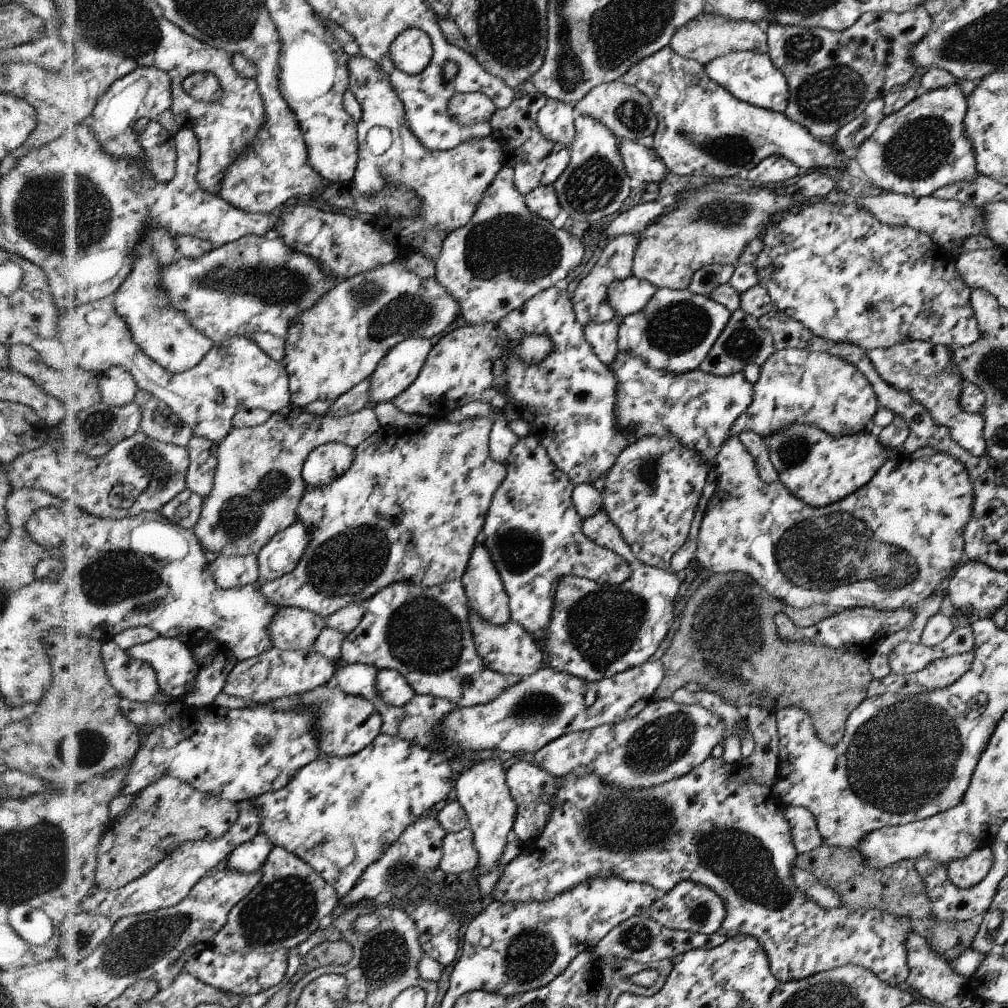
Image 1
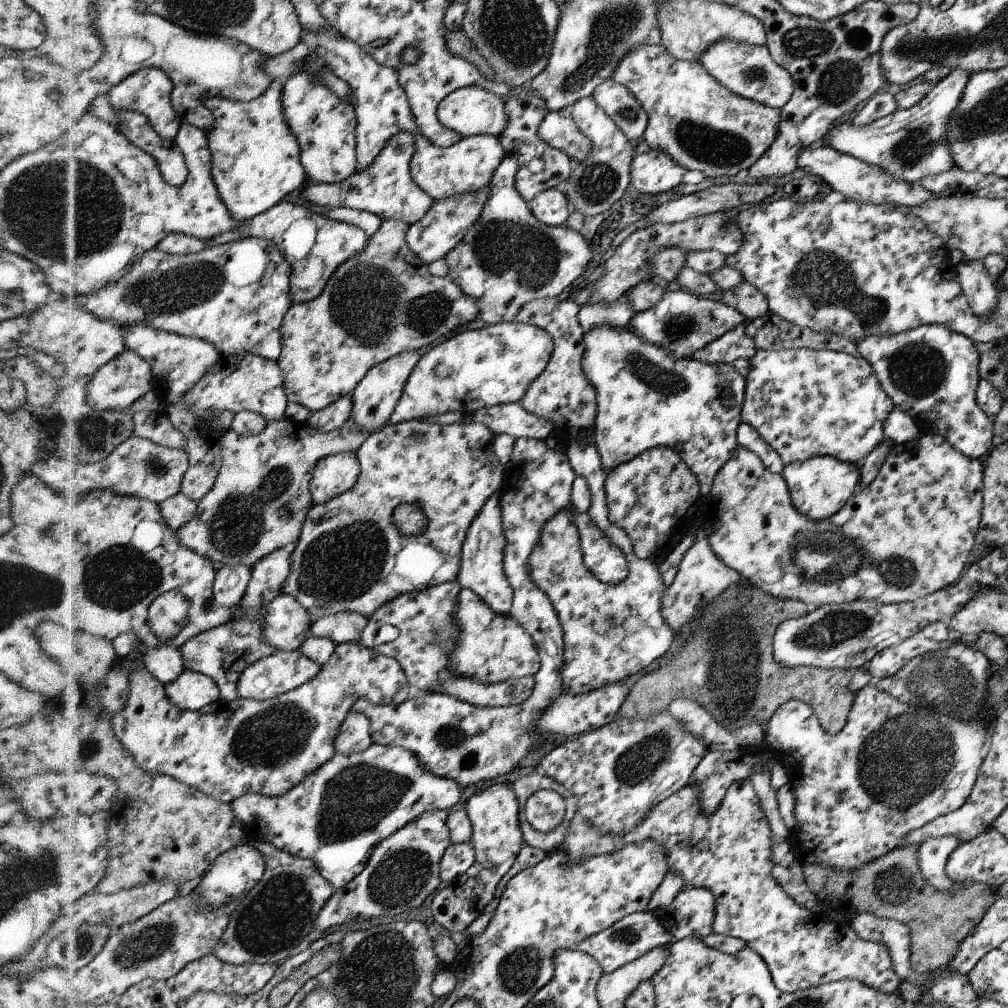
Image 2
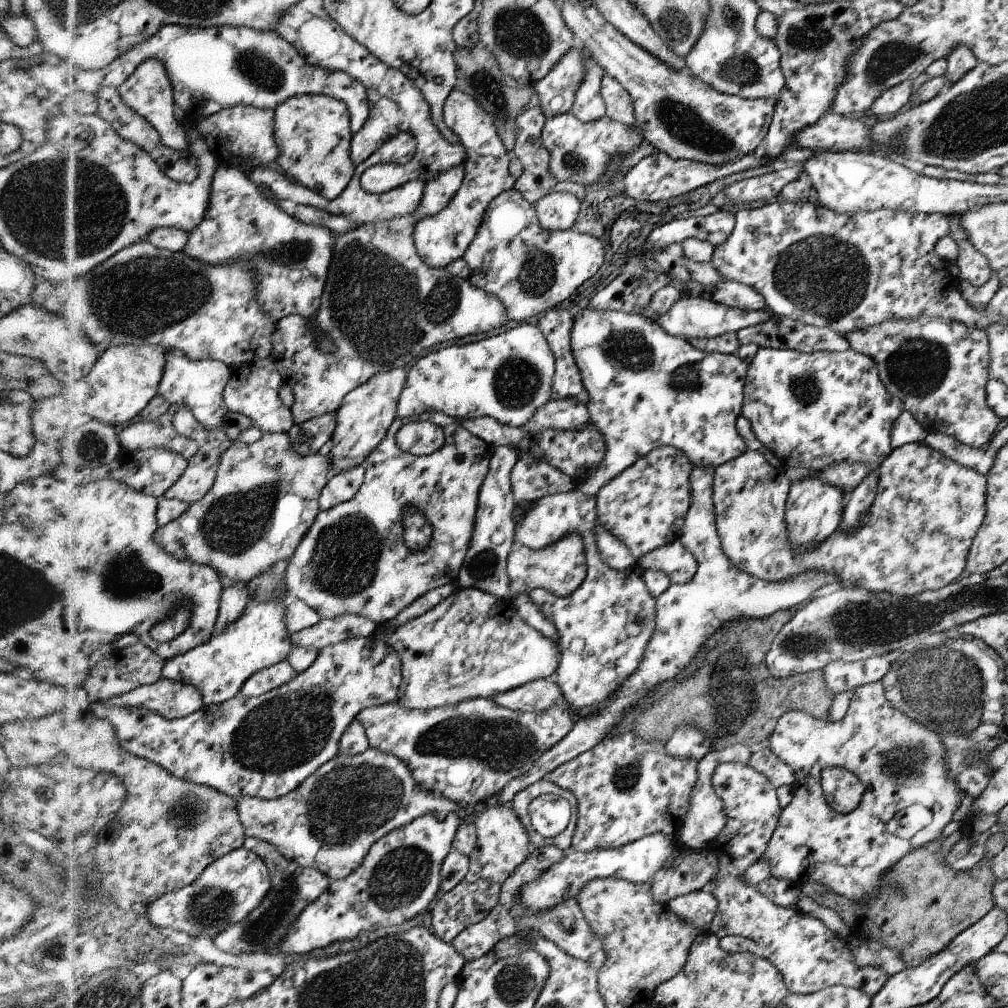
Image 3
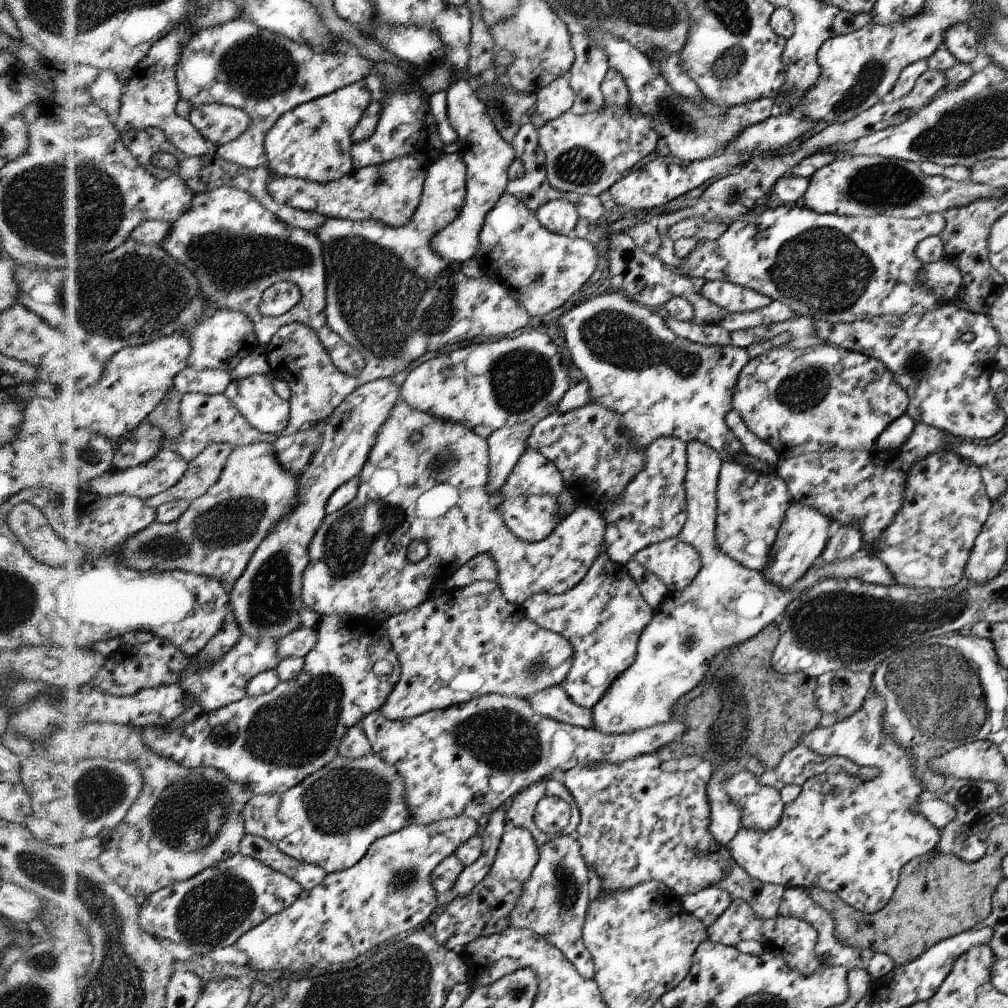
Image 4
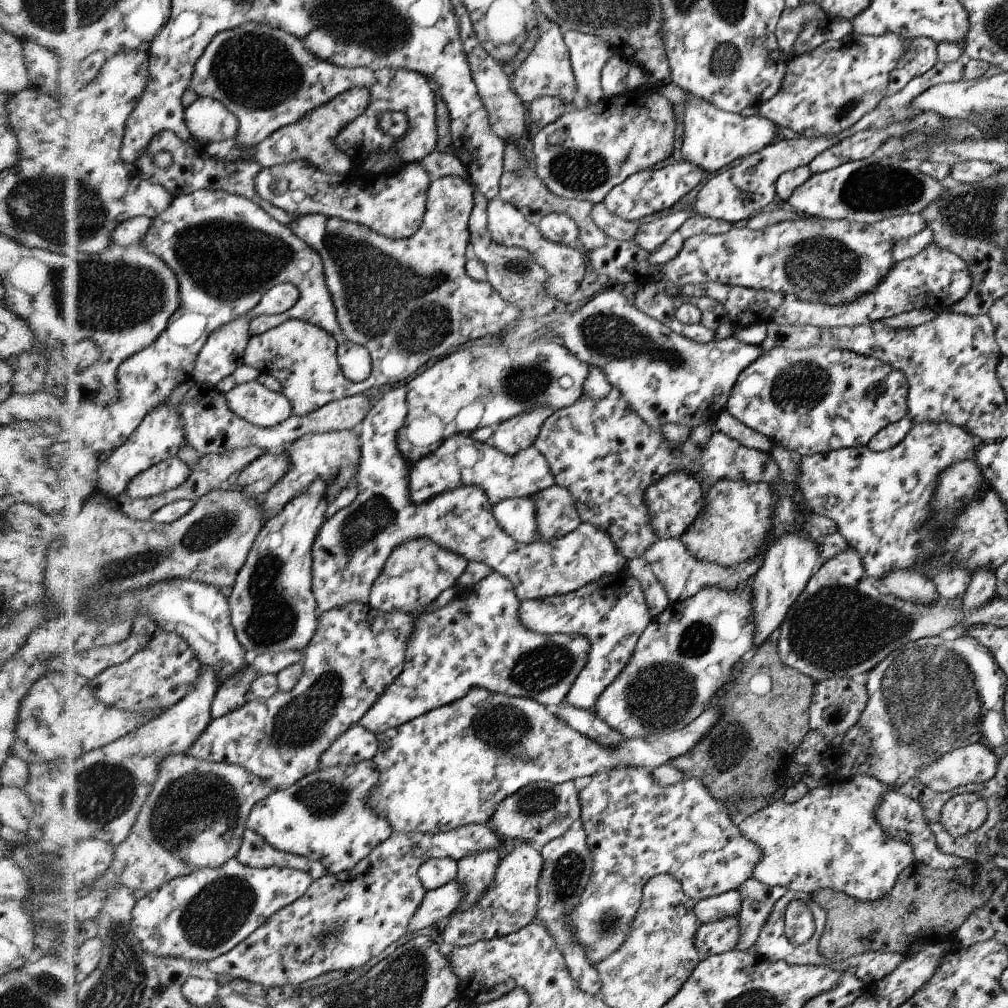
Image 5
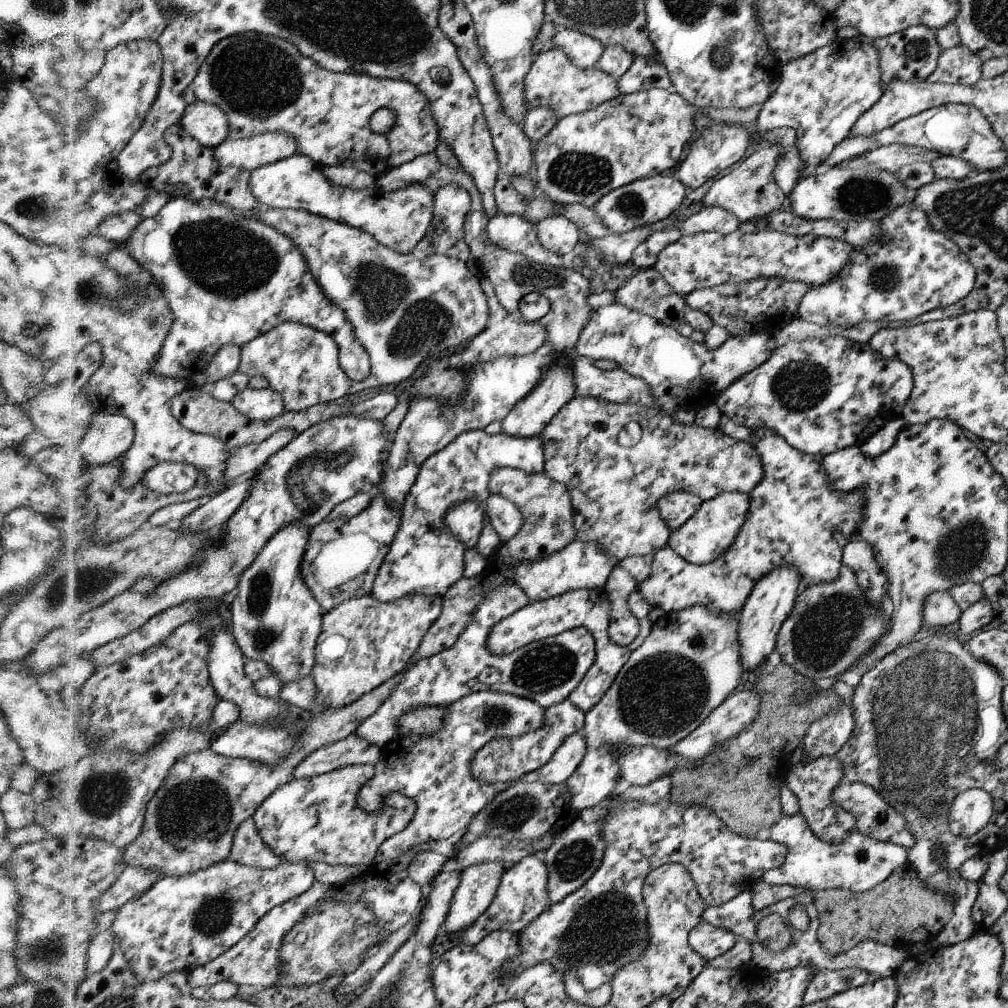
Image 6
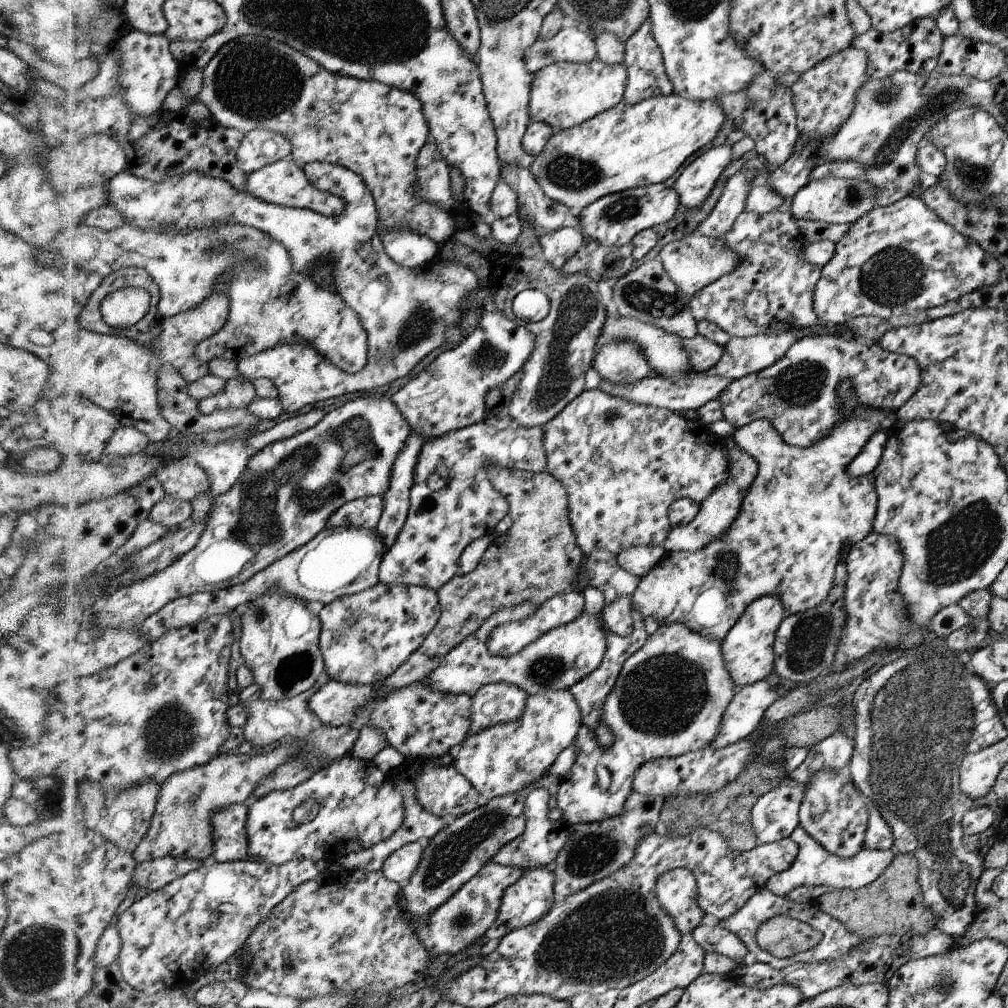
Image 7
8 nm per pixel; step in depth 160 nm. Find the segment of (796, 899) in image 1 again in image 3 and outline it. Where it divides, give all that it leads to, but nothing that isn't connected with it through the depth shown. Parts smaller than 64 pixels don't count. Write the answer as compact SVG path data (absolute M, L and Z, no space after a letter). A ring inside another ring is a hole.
M721 763L715 767L711 777L713 795L719 797L724 804L726 821L720 833L708 844L706 852L717 855L718 871L712 878L709 890L717 899L718 905L715 916L707 928L707 932L716 935L718 939L729 935L745 937L756 942L758 956L768 959L781 974L784 980L783 991L793 991L795 994L809 994L831 985L844 985L872 997L879 992L887 982L886 971L866 965L859 968L854 955L846 950L844 942L833 936L819 919L805 917L801 912L791 907L780 907L765 898L760 891L742 882L740 874L760 856L768 846L773 832L776 830L780 814L783 810L776 797L776 788L770 780L760 772L743 763Z

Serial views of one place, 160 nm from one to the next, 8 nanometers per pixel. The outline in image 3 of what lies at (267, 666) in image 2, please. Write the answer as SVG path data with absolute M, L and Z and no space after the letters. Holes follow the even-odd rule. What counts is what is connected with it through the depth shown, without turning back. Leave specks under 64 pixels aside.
M288 660L283 661L279 664L264 668L259 673L255 673L245 682L241 693L246 697L258 697L291 682L291 679L298 674Z

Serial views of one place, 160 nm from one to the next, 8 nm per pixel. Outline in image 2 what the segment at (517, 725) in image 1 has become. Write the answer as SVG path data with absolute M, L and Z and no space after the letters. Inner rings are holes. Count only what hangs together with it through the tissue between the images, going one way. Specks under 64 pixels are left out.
M609 683L601 689L583 693L580 695L571 695L562 692L544 713L544 716L538 721L536 731L541 740L549 738L550 734L561 734L561 736L569 736L569 734L582 734L587 731L600 729L616 718L616 714L620 706L627 697L628 688L621 683Z

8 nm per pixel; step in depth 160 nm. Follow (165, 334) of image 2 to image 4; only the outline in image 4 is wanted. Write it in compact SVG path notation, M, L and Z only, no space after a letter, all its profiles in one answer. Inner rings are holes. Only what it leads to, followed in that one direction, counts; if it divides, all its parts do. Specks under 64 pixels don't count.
M189 366L182 370L174 381L173 388L179 394L187 392L201 392L208 395L224 393L233 382L230 378L230 371L222 369L195 370Z

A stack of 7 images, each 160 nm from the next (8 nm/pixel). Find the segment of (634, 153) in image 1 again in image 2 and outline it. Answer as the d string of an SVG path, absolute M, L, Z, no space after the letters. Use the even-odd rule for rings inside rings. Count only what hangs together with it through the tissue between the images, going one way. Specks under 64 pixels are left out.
M650 150L634 158L630 186L637 192L661 194L682 183L681 176L685 171L685 167L664 152Z

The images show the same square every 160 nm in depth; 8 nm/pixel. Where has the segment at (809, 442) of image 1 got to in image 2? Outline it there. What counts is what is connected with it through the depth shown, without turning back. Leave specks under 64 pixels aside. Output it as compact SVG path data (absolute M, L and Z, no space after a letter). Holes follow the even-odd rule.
M830 456L811 457L807 461L786 464L780 472L791 492L792 505L805 518L825 521L848 502L859 486L859 466Z

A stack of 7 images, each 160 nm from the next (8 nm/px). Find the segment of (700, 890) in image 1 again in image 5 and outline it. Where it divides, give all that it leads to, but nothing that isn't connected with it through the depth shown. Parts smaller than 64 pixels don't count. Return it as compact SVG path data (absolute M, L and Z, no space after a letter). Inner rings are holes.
M729 890L724 894L695 902L692 910L700 924L711 923L738 914L740 901L741 898L736 890Z

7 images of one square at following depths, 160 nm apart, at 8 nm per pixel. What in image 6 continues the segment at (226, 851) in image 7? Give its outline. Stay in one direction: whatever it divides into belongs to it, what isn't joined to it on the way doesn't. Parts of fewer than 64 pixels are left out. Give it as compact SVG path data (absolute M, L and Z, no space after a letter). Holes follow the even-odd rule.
M253 817L245 820L237 830L229 859L261 869L273 869L286 861L261 838Z

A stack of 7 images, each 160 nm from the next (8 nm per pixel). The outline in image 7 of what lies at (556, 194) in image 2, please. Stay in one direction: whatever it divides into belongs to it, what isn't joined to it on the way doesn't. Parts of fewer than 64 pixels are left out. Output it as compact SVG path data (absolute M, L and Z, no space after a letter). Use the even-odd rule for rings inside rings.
M563 227L539 237L538 242L541 248L540 258L553 268L559 269L585 243L585 238L579 229Z

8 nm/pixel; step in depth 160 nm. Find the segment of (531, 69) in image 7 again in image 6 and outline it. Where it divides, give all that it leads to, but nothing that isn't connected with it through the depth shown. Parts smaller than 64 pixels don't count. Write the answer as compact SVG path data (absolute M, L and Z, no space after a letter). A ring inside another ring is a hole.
M565 29L551 38L550 46L559 48L579 70L593 69L600 61L604 45L591 36Z

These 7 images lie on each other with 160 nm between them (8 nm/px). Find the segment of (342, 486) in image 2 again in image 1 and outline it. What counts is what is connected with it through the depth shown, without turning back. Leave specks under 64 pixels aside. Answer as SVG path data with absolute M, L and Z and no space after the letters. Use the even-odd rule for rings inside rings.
M341 443L319 445L305 461L302 472L306 484L323 487L341 476L354 459L354 448Z

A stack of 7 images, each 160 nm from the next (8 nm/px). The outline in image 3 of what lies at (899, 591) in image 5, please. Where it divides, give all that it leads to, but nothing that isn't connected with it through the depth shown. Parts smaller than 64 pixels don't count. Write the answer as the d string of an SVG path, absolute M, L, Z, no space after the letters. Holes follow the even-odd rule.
M696 465L696 468L691 470L691 476L688 478L691 505L684 518L683 532L678 540L683 548L695 557L696 571L687 582L670 584L656 598L655 629L644 648L640 664L632 672L631 678L627 678L627 682L621 688L617 687L607 697L601 709L593 708L577 714L574 717L573 730L561 742L546 751L535 762L531 771L512 778L500 790L496 802L498 807L509 806L517 793L541 780L547 772L551 773L559 765L571 761L578 754L592 749L598 742L603 741L607 732L617 724L617 720L621 720L623 714L631 710L631 706L637 700L645 698L653 686L681 674L701 645L705 644L708 638L723 625L727 626L730 621L737 619L767 619L777 611L789 611L795 604L811 596L815 590L819 590L826 584L838 582L831 573L815 569L805 569L802 573L785 580L769 582L747 574L731 562L720 546L720 537L716 531L712 502L714 470L715 468L709 465Z

